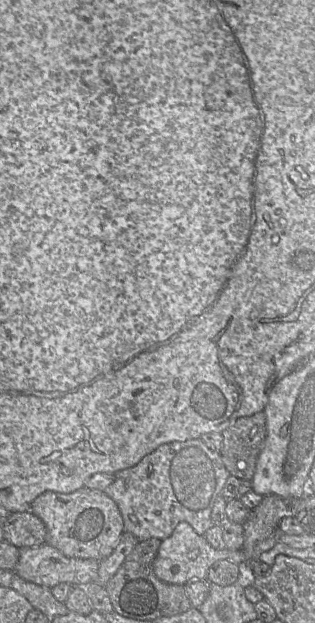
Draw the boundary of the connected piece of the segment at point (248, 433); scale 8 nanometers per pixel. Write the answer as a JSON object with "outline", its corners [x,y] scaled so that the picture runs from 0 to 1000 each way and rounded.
{"outline":[[[841,661],[762,669],[702,695],[698,730],[714,751],[730,762],[797,772],[848,698]]]}

